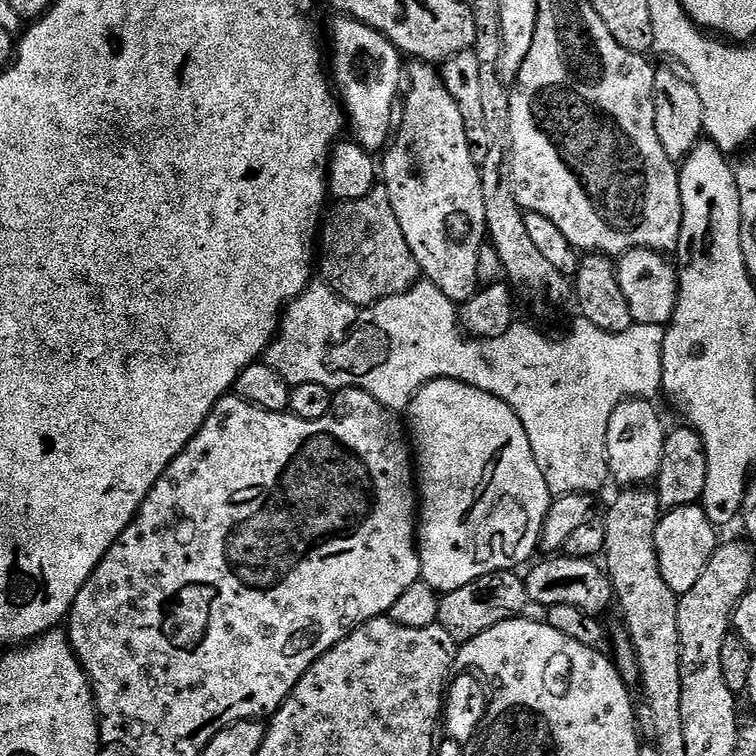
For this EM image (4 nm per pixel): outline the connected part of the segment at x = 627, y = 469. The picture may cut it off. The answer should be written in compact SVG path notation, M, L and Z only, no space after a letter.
M624 400L610 414L606 430L606 450L608 451L608 474L620 486L644 486L655 481L662 466L662 450L666 427L656 413L657 405L650 400Z

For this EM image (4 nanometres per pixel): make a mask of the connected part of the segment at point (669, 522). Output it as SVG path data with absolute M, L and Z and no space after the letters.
M700 504L673 508L661 515L656 531L656 557L662 570L662 578L666 578L666 586L670 586L670 590L683 594L693 588L694 582L698 582L702 570L706 570L706 562L710 562L717 550L716 532L717 525L712 524L710 518L706 518Z

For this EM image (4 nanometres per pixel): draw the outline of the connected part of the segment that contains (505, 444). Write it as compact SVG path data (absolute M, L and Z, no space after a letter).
M435 380L422 386L422 390L418 390L418 394L413 398L412 405L408 407L406 413L406 428L414 445L414 476L418 481L418 551L420 575L423 580L437 594L443 594L458 590L478 578L490 575L491 572L507 572L519 569L519 564L527 565L533 559L531 556L537 555L542 526L546 522L546 514L552 505L554 494L548 488L546 478L542 478L542 470L538 470L534 450L530 450L530 438L526 438L526 430L518 414L514 414L514 410L510 410L506 402L494 398L494 394L486 394L474 386L466 386L457 380Z

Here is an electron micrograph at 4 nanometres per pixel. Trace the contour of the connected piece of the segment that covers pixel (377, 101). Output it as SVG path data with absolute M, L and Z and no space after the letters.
M336 18L332 24L332 56L330 52L330 80L346 113L347 123L352 124L355 143L367 152L376 154L389 143L389 132L394 126L394 105L402 92L402 73L406 67L402 53L378 30L351 18Z

